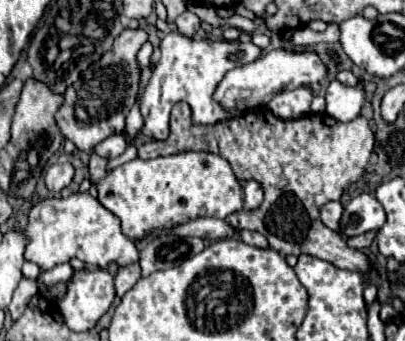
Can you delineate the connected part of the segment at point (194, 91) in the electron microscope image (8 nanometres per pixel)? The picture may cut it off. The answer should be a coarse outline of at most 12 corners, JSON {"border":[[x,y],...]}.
{"border":[[161,39],[161,59],[139,99],[149,139],[169,137],[169,113],[187,101],[197,125],[240,115],[211,95],[241,41]]}

